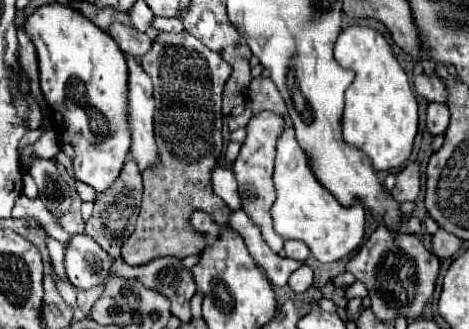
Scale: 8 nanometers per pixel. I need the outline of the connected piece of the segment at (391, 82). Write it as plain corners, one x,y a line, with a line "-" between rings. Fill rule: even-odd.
353,25
339,33
333,55
341,67
355,71
355,79
345,95
345,111
341,119
343,141
349,147
361,149
371,159
375,171
401,167
411,155
419,125
419,107
409,77
401,69
391,45
383,33
373,27

